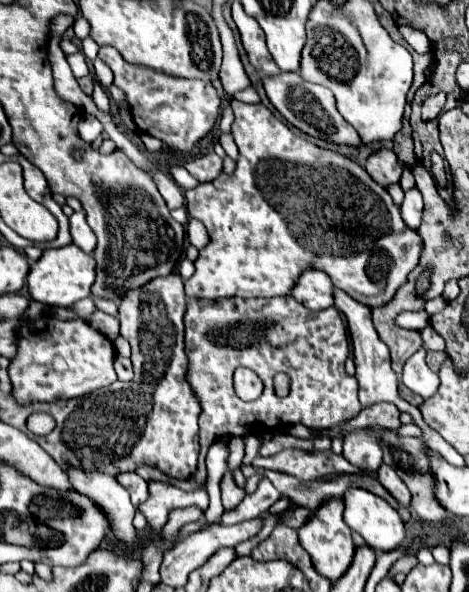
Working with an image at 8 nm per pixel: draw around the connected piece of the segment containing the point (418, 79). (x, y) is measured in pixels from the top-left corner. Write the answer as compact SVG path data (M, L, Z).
M409 46L407 50L411 52L411 56L413 56L413 64L415 64L415 80L413 80L413 86L411 86L409 94L407 94L407 104L411 104L413 94L415 94L417 88L425 82L425 68L427 68L429 64L433 64L433 54L431 54L431 50L425 52L425 54L417 54L411 46Z

